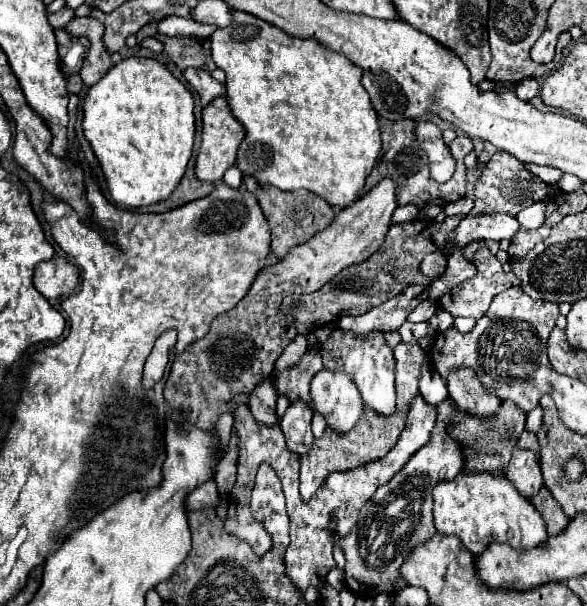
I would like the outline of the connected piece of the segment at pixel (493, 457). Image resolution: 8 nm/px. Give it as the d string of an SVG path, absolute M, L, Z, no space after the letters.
M503 401L501 409L485 419L473 419L467 413L459 411L459 423L457 423L457 439L463 443L463 451L465 451L465 459L467 459L467 471L495 471L501 473L505 469L505 465L511 459L511 451L517 445L517 439L521 435L521 431L525 429L525 417L527 413L523 413L515 403Z

